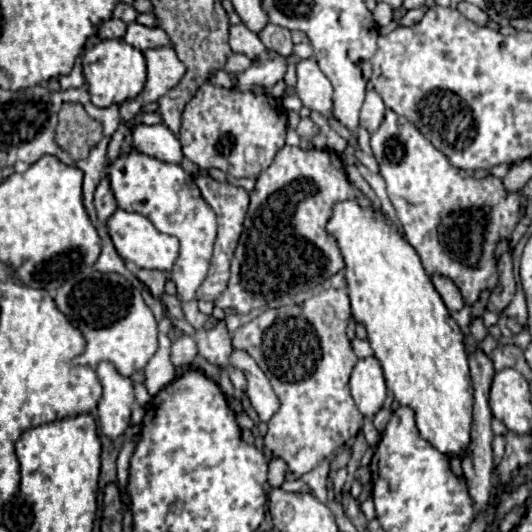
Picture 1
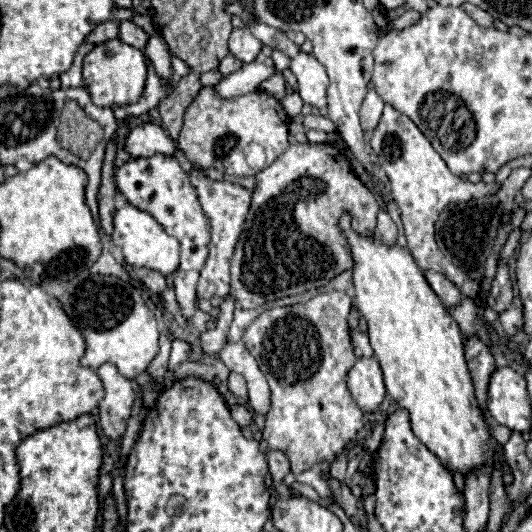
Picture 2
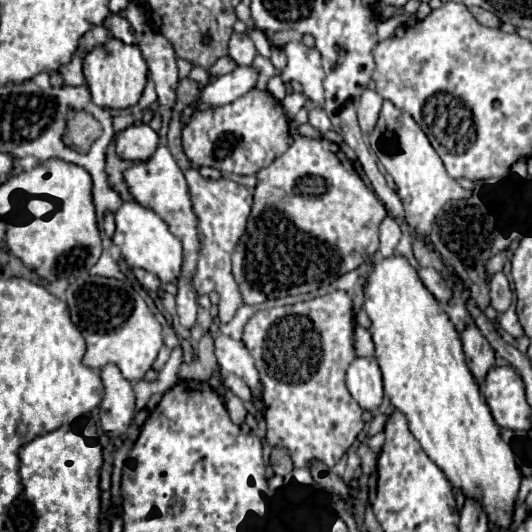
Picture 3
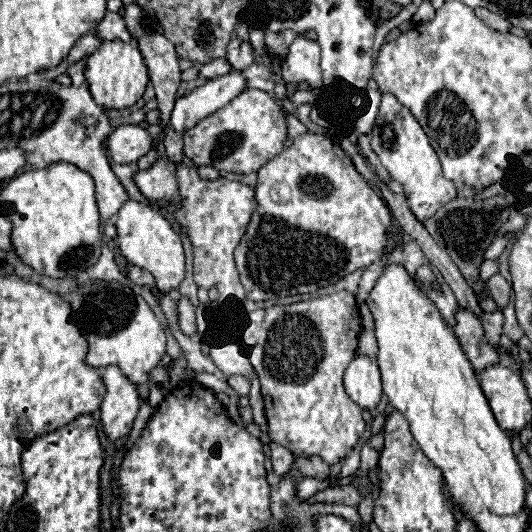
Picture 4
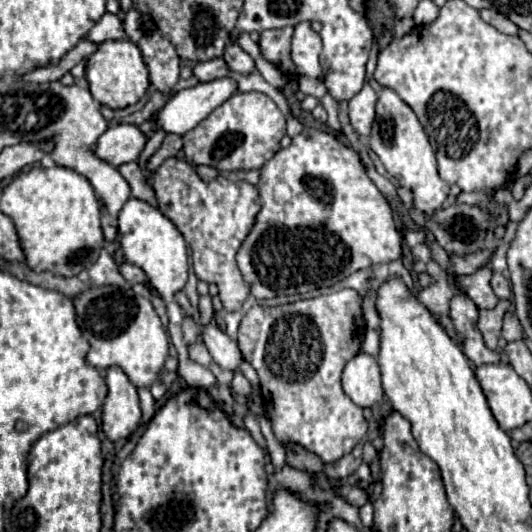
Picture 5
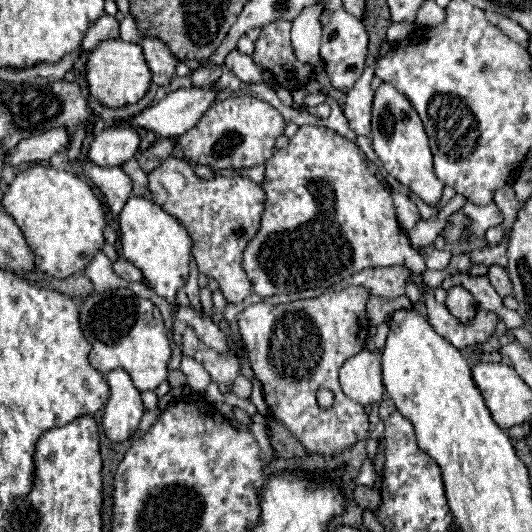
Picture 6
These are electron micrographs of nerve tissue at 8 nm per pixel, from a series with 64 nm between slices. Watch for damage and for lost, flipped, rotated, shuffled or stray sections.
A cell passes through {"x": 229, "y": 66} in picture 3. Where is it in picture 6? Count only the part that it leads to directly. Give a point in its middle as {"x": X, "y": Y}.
{"x": 204, "y": 77}

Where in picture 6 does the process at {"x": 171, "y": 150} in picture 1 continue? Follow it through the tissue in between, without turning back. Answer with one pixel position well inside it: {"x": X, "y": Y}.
{"x": 115, "y": 147}

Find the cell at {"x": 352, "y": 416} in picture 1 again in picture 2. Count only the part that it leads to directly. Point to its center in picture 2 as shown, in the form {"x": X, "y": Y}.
{"x": 305, "y": 350}

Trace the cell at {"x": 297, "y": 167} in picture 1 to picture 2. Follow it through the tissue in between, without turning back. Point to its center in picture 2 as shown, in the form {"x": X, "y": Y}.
{"x": 291, "y": 243}

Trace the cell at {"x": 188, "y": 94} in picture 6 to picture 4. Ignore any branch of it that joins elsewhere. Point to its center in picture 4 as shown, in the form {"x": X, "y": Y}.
{"x": 220, "y": 91}

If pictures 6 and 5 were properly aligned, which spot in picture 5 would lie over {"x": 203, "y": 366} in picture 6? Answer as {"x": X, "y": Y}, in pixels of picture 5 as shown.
{"x": 203, "y": 366}

